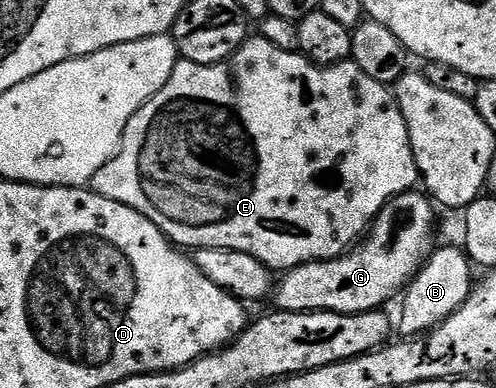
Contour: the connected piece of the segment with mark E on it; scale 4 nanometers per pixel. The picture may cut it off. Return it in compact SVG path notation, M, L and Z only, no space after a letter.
M251 37L235 50L230 59L225 59L222 63L201 65L180 58L169 81L165 81L165 85L145 106L133 113L123 134L119 152L91 178L89 187L101 197L109 197L121 205L129 205L137 209L137 213L149 217L149 221L153 221L153 225L157 225L157 229L161 229L180 248L233 249L249 253L249 257L257 257L257 261L271 268L272 272L286 273L292 267L300 267L302 263L336 259L351 250L366 236L377 213L381 213L386 203L401 193L416 190L419 182L419 170L409 141L409 129L405 129L405 117L401 117L395 92L388 84L373 81L373 77L369 77L369 73L365 73L365 69L361 69L353 61L321 67L302 53L277 49L277 45L269 45L269 41L261 37Z

